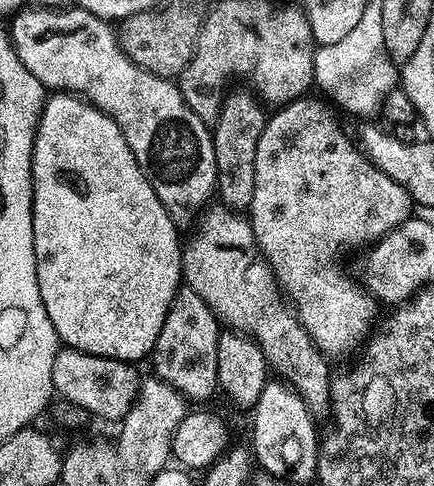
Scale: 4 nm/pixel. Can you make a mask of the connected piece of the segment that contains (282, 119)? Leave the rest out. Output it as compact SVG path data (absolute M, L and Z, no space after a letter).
M310 98L300 100L291 100L288 104L282 104L276 109L277 112L268 117L263 126L263 134L259 134L259 142L255 150L255 194L251 198L247 209L247 219L249 225L253 228L253 233L257 239L257 245L260 246L261 252L265 255L265 261L268 262L269 268L273 271L273 276L277 280L277 285L285 293L292 309L296 312L297 317L301 319L301 325L307 330L309 337L316 342L318 348L325 354L331 352L345 352L352 348L357 339L362 339L361 331L365 328L365 323L373 316L374 301L366 294L364 289L358 290L343 276L339 269L333 265L333 255L340 250L341 244L365 244L372 245L374 242L386 236L393 228L398 228L404 220L410 219L411 201L409 195L383 170L379 170L370 160L365 158L365 153L360 147L355 146L352 139L349 140L321 113L321 108L315 101Z

